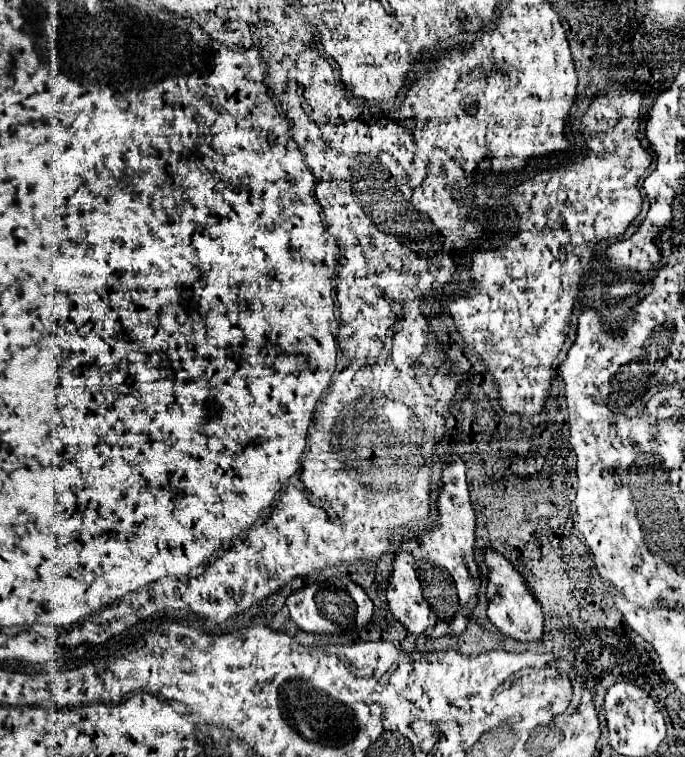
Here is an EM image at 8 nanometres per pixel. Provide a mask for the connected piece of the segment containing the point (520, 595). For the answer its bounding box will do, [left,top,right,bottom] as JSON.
[485,550,543,642]

